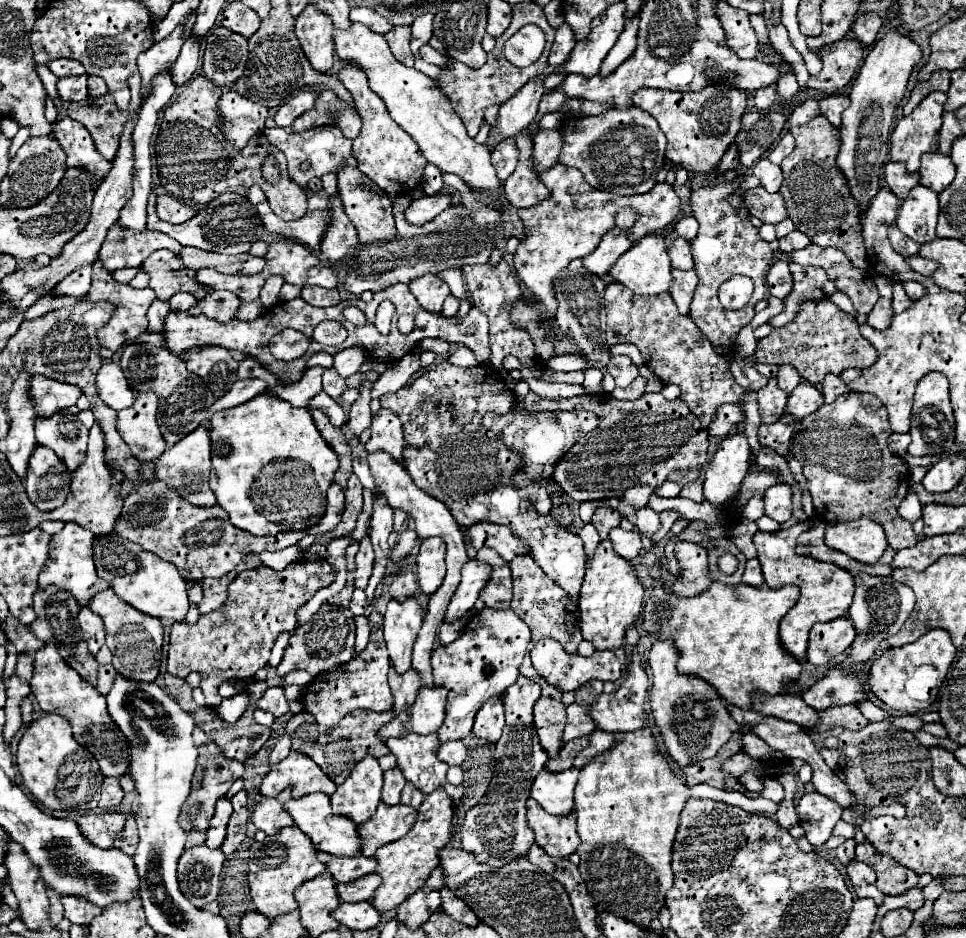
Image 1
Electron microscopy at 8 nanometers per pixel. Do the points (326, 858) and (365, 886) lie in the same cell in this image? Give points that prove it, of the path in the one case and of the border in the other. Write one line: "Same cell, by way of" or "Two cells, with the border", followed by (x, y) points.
Two cells, with the border (337, 882), (349, 883), (350, 881), (360, 879), (360, 877), (364, 877), (364, 875), (369, 875), (376, 872)

